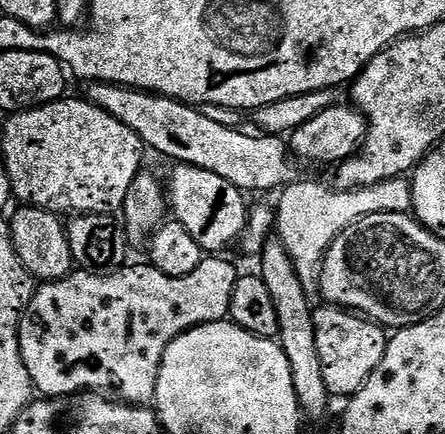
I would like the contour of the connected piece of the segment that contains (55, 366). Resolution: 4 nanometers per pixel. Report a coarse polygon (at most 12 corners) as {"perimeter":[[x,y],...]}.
{"perimeter":[[145,263],[41,284],[22,363],[48,399],[151,406],[166,347],[238,270]]}

